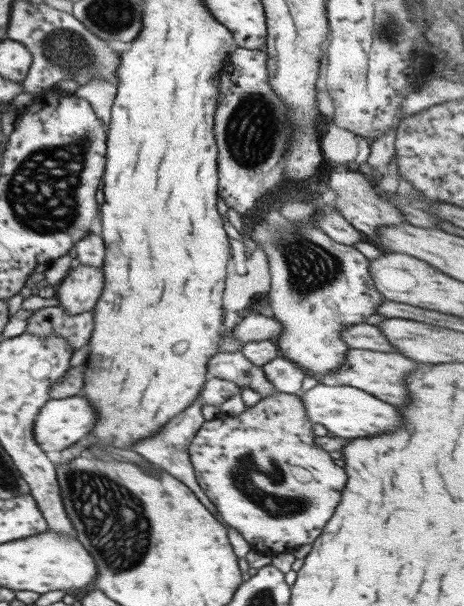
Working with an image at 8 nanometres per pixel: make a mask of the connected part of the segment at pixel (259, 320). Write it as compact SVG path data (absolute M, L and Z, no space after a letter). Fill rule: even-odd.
M261 312L247 314L233 327L232 333L244 345L259 340L275 341L280 338L283 329L281 322L271 317L271 314Z

